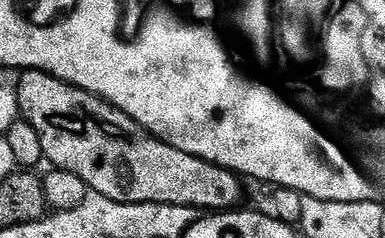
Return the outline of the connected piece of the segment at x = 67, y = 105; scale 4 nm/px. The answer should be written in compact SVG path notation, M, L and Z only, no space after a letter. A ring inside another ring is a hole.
M25 70L20 74L18 84L18 104L20 118L29 122L38 132L38 140L42 140L42 152L45 159L55 169L74 172L74 176L82 176L93 194L106 196L106 200L125 202L126 204L170 204L171 206L192 206L198 212L231 211L240 200L241 179L231 170L224 170L200 158L190 156L160 138L142 129L135 120L126 116L121 110L95 98L77 86L66 84L54 76L41 70Z

